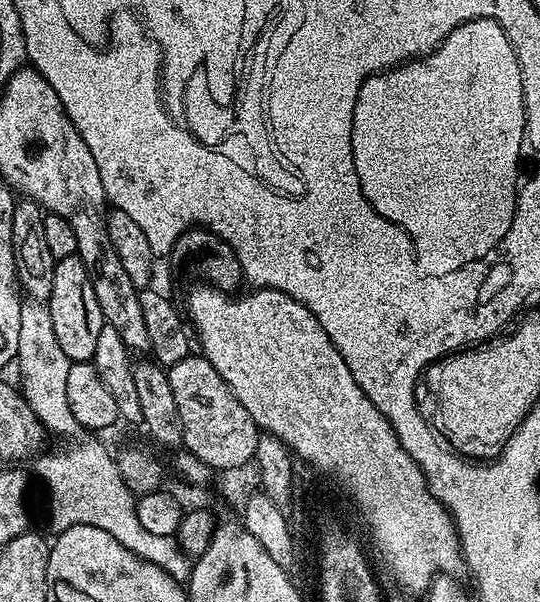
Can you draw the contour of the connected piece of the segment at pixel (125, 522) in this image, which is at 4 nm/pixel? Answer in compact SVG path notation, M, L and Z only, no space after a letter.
M98 438L75 439L68 447L63 447L60 451L48 450L40 454L34 460L35 475L43 482L43 487L49 493L49 521L54 528L54 532L61 532L71 528L75 524L93 525L94 528L104 529L111 537L116 537L119 544L133 552L141 560L149 561L157 565L163 572L169 573L171 577L180 583L185 583L190 579L191 568L193 566L190 556L184 554L179 547L178 538L175 535L157 535L149 529L143 528L141 521L137 518L137 499L121 481L121 473L117 473L114 454L103 443L98 443Z

